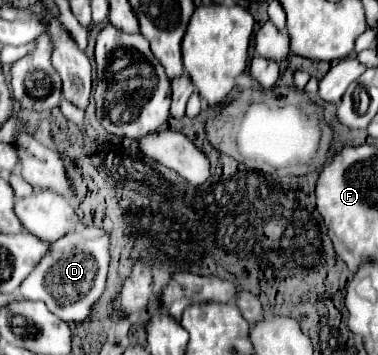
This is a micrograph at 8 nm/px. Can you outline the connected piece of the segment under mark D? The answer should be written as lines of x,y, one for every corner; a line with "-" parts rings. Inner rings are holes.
83,228
81,232
71,232
51,244
51,250
41,260
41,264
27,276
21,284
19,294
29,300
41,300
51,314
59,316
63,322
85,322
97,300
105,292
107,270
109,270
109,234
103,228

